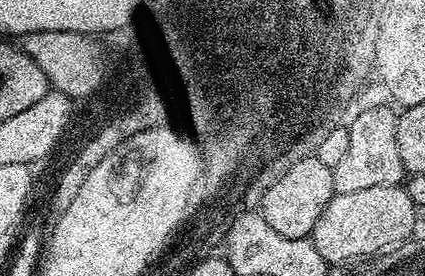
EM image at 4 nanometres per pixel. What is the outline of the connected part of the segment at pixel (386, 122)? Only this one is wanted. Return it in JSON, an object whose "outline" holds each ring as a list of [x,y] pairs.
{"outline":[[[363,107],[348,127],[348,151],[334,170],[334,191],[337,194],[357,194],[360,190],[372,190],[372,186],[401,185],[407,175],[400,158],[400,145],[396,143],[395,109]]]}

